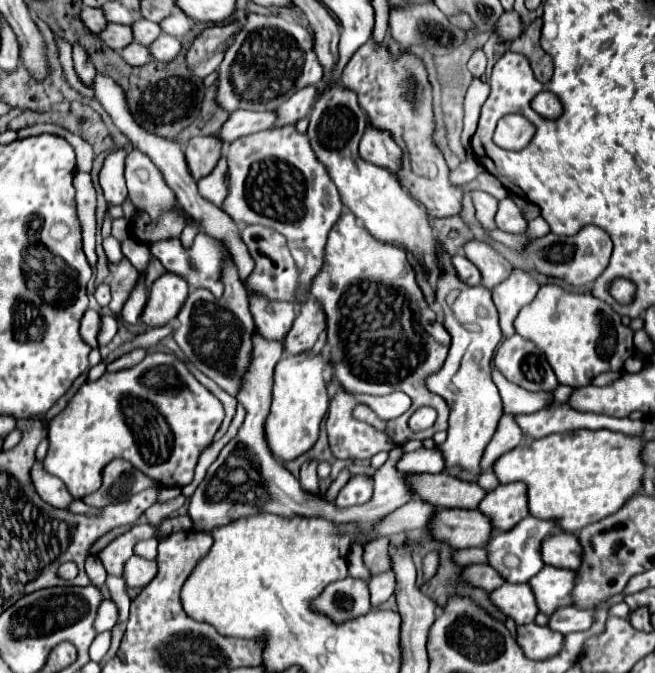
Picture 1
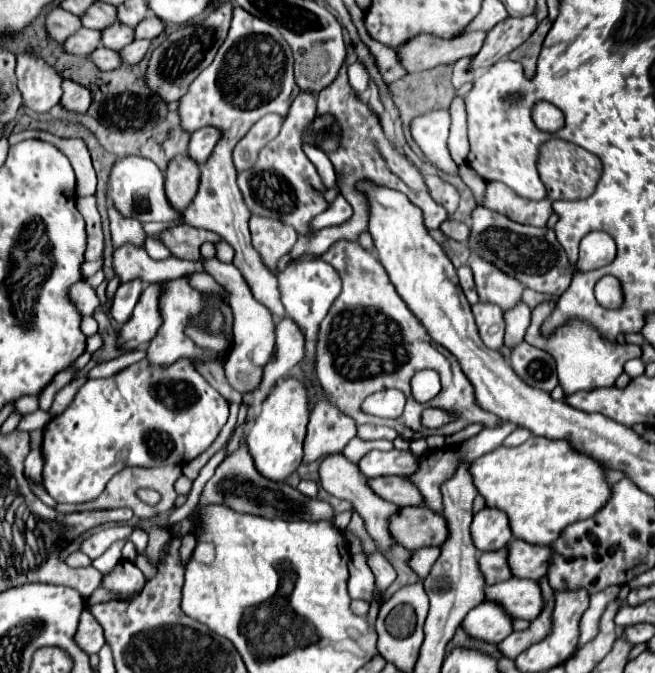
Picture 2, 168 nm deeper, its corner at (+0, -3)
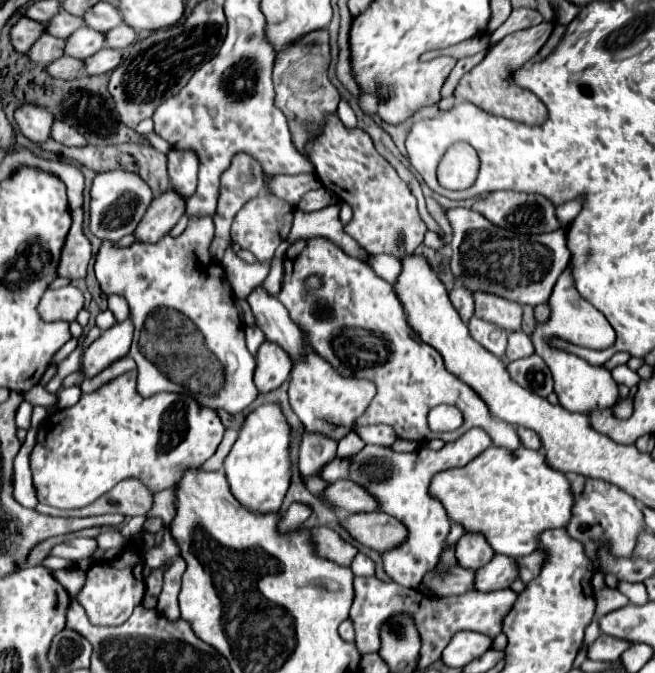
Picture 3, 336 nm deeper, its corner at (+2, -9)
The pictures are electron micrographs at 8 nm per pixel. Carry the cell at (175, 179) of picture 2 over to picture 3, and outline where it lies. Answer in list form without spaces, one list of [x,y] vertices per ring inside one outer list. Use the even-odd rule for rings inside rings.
[[[174,189],[156,195],[134,235],[142,243],[156,243],[178,223],[178,219],[184,215],[184,207],[186,203],[174,195]]]

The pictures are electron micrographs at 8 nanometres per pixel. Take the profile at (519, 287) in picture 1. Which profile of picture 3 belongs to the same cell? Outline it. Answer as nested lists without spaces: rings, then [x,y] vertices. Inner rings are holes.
[[[514,331],[508,335],[508,347],[506,347],[506,357],[510,361],[514,359],[522,359],[522,357],[528,357],[534,353],[534,347],[532,347],[532,341],[530,337],[524,333],[524,331]]]

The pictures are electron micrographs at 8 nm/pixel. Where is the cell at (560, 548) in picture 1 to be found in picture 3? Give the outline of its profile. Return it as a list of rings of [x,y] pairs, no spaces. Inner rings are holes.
[[[494,555],[494,559],[478,571],[474,589],[478,591],[508,589],[512,581],[518,581],[518,559],[510,559],[508,555]]]

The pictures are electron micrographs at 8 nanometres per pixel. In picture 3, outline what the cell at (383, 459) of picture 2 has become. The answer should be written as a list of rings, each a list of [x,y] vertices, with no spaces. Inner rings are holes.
[[[334,459],[332,463],[328,463],[324,469],[322,469],[322,473],[320,473],[320,477],[324,479],[324,481],[328,481],[328,483],[334,483],[334,481],[338,481],[338,479],[346,479],[346,471],[350,471],[350,463],[348,463],[348,459]]]

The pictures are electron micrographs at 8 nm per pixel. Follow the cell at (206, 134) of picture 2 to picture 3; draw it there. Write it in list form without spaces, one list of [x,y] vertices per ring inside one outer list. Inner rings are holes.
[[[172,149],[168,153],[168,175],[172,187],[188,199],[196,191],[196,175],[198,175],[198,155],[194,151],[178,151]]]

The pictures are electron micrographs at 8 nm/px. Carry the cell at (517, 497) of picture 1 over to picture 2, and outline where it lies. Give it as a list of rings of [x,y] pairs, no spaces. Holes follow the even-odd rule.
[[[482,509],[472,521],[472,543],[478,551],[500,551],[512,539],[508,519],[496,509]]]

